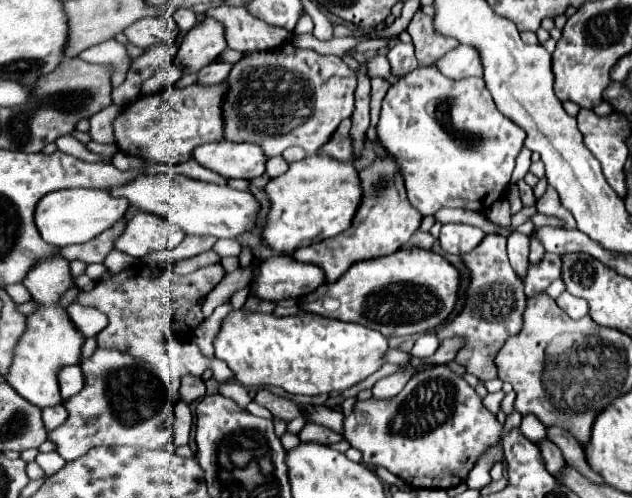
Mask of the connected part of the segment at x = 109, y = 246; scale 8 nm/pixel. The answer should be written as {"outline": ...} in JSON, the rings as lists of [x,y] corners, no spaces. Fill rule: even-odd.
{"outline":[[[119,220],[111,230],[105,230],[97,238],[85,242],[85,244],[73,244],[73,246],[63,248],[61,256],[65,260],[83,260],[87,264],[103,262],[105,256],[113,250],[115,238],[119,238],[119,234],[123,232],[123,226],[125,226],[125,220]]]}

